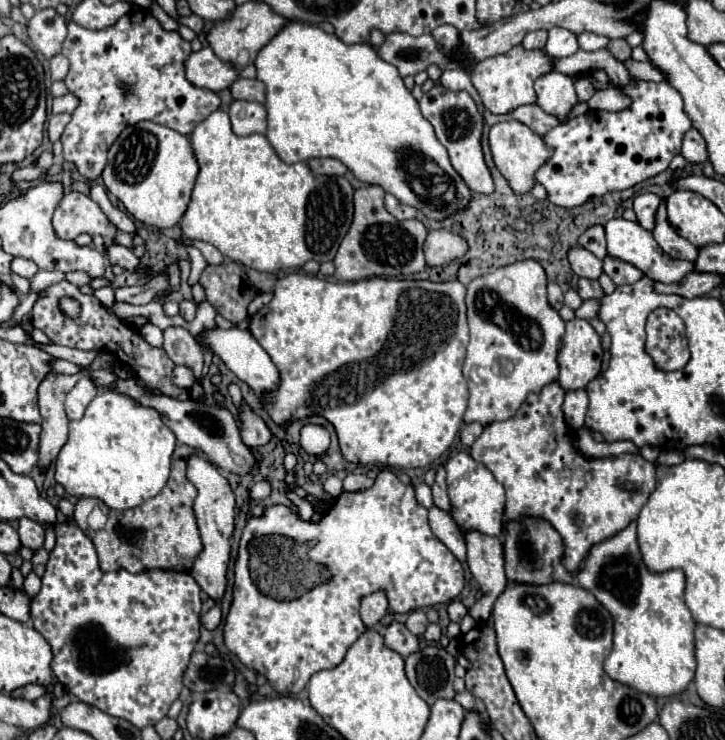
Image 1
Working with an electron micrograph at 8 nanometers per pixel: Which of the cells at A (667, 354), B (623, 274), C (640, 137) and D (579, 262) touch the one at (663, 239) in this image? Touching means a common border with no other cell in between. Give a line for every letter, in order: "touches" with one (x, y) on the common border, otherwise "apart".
A: apart
B: apart
C: apart
D: apart

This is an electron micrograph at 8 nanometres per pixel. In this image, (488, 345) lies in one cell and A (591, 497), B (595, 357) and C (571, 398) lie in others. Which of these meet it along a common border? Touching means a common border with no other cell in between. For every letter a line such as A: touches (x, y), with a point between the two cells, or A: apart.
A: touches (522, 404)
B: touches (558, 352)
C: apart

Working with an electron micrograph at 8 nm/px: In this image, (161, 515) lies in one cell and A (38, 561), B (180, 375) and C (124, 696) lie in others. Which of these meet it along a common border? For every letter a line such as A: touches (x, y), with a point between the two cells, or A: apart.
A: apart
B: apart
C: touches (121, 567)

